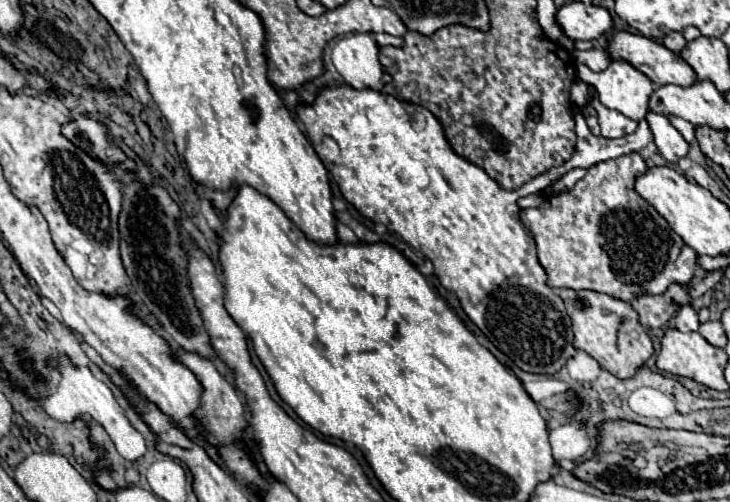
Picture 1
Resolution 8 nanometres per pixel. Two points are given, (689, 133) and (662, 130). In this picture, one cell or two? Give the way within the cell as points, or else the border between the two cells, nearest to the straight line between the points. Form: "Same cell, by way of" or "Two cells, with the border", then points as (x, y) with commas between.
Two cells, with the border (666, 115), (666, 117), (671, 121), (671, 124), (681, 133), (681, 136), (683, 136), (683, 138), (685, 138), (685, 140), (689, 143)

